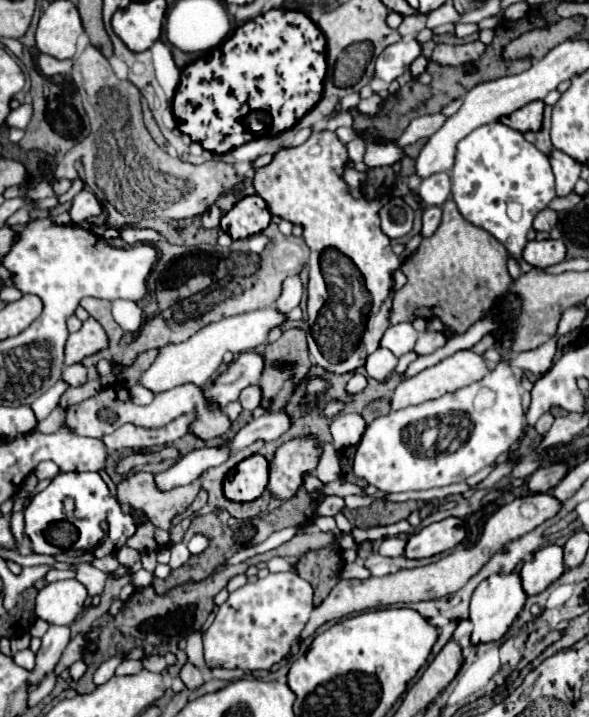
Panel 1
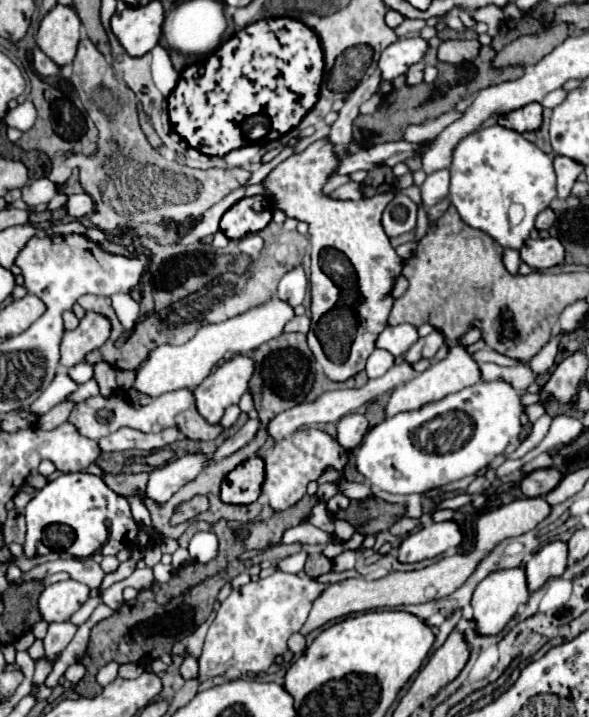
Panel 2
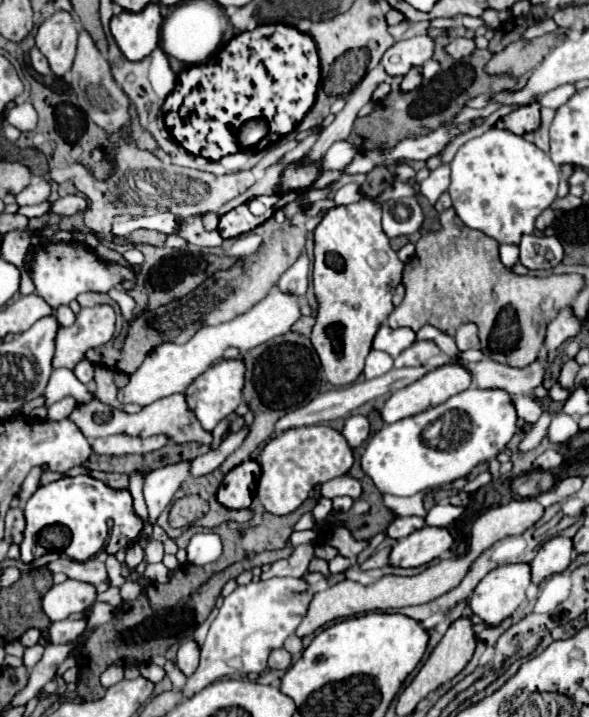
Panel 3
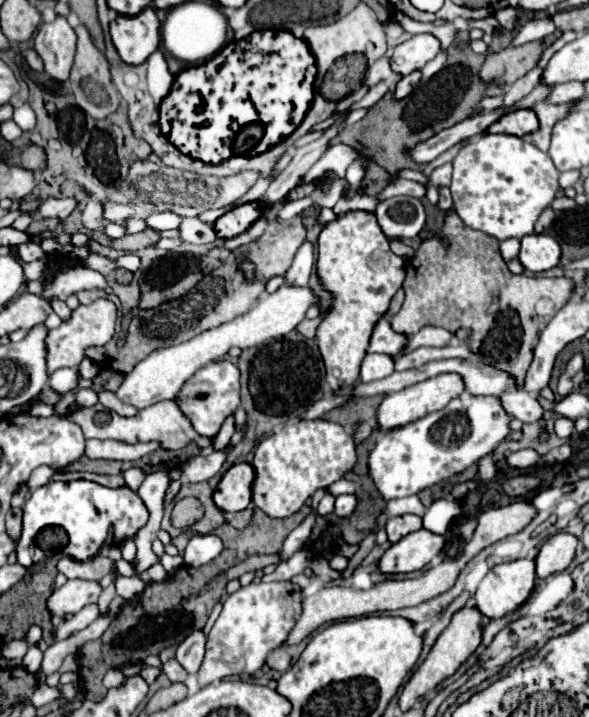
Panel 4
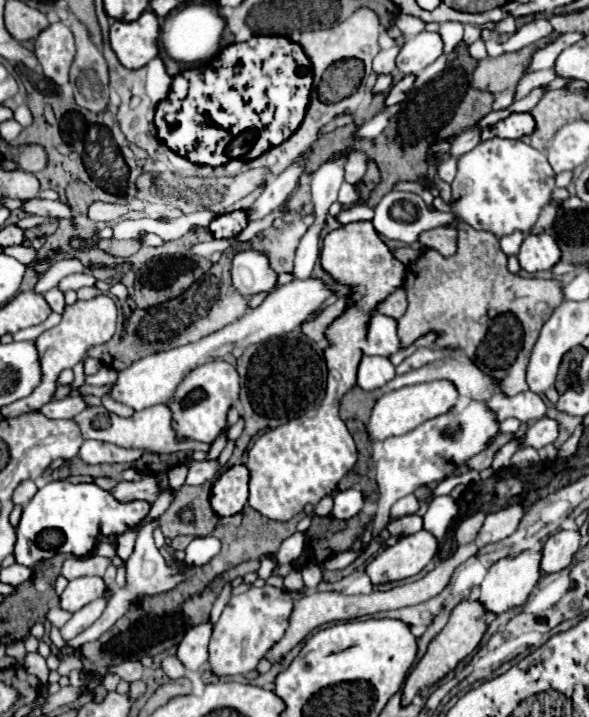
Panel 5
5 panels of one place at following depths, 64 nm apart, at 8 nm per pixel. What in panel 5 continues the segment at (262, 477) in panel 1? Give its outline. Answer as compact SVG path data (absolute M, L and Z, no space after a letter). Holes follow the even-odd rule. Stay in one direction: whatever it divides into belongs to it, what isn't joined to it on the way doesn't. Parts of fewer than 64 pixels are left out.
M240 464L222 472L212 486L210 502L218 516L232 516L242 512L248 502L248 468Z

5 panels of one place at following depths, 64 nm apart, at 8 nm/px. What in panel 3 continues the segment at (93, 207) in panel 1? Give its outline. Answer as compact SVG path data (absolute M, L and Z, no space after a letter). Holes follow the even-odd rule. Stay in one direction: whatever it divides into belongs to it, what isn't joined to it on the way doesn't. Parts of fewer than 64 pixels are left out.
M66 196L66 198L58 198L52 204L52 212L60 214L60 216L72 216L76 212L84 212L88 206L84 196Z

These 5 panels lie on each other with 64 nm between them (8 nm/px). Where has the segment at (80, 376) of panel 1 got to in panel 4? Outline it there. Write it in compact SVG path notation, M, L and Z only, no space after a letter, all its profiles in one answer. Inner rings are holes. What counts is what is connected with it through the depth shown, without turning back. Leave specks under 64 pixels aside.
M84 358L84 360L80 362L80 366L78 366L80 378L86 378L86 380L92 380L98 372L100 372L100 366L98 366L96 362L92 362L90 358Z

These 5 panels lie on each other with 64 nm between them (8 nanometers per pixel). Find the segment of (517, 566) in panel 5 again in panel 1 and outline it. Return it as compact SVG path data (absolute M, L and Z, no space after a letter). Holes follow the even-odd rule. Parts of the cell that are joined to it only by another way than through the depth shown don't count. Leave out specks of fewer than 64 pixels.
M494 574L494 576L486 578L472 594L468 620L472 622L474 630L472 630L470 642L474 646L478 646L478 644L488 644L488 642L500 640L510 630L518 612L524 608L524 602L526 602L526 594L522 590L522 582L520 582L518 574Z

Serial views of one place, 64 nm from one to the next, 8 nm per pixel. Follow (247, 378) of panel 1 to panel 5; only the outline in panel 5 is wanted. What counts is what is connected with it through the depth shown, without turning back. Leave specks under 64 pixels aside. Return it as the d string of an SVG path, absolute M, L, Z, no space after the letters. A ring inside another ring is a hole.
M210 360L192 370L176 388L168 406L174 412L174 428L178 438L194 438L212 444L226 426L226 414L238 400L238 372L224 360Z

